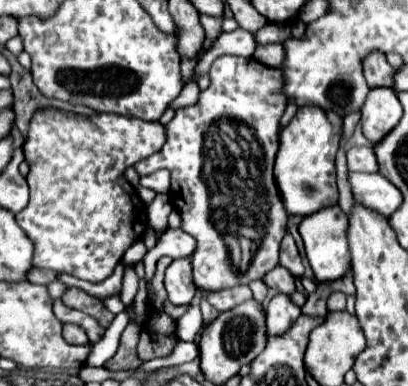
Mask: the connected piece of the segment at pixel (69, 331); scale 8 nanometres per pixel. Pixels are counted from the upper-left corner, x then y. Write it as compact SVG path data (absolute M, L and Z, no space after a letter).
M71 323L71 325L63 325L63 337L65 337L67 343L75 343L75 345L79 345L79 343L87 343L87 341L89 341L87 335L85 335L85 331L83 331L81 327L75 327L75 323Z

